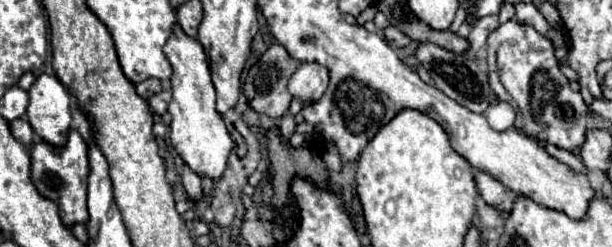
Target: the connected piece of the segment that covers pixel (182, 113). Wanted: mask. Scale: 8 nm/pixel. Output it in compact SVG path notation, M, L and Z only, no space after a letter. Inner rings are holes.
M175 24L167 44L163 46L163 52L173 68L171 74L173 98L169 102L169 114L173 118L169 126L171 144L181 154L185 164L191 166L193 172L217 180L227 168L227 158L235 142L231 140L221 114L215 110L215 88L211 82L205 50L197 38L183 34L183 30L179 30L179 24Z

